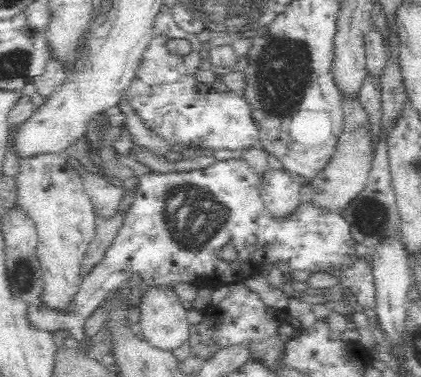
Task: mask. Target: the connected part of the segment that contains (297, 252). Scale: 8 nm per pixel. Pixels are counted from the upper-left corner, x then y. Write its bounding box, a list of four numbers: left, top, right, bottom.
[24,158,356,342]

